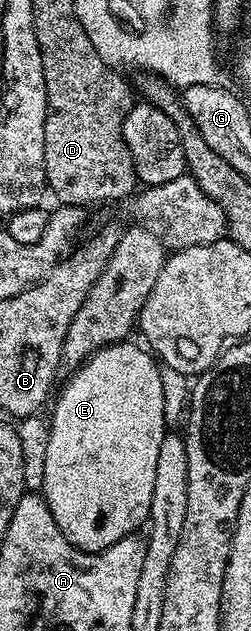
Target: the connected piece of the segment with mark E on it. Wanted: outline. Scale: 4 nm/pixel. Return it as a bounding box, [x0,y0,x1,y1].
[41,340,169,554]

